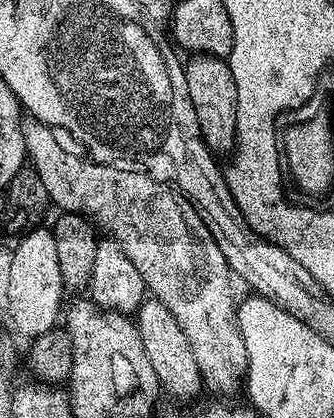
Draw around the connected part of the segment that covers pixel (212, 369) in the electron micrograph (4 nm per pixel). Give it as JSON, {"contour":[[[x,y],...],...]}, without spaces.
{"contour":[[[27,120],[27,121],[23,122],[23,140],[25,142],[25,148],[27,149],[27,158],[29,159],[29,166],[32,169],[35,170],[37,176],[40,178],[40,182],[42,182],[42,184],[44,184],[45,192],[48,193],[50,201],[52,203],[54,203],[55,206],[56,206],[56,204],[59,205],[60,207],[58,209],[60,211],[63,211],[63,212],[66,212],[66,213],[69,213],[69,214],[84,214],[87,218],[92,219],[94,221],[96,227],[98,227],[98,229],[100,231],[102,231],[102,233],[103,233],[103,230],[104,230],[104,232],[107,233],[107,234],[104,234],[104,235],[109,236],[110,241],[116,242],[116,244],[118,244],[119,247],[121,249],[123,249],[123,251],[125,252],[125,256],[129,256],[129,260],[133,260],[133,268],[137,268],[137,272],[141,272],[141,276],[143,277],[144,287],[146,287],[146,289],[148,291],[150,291],[150,293],[153,295],[154,298],[156,298],[158,300],[158,302],[160,302],[161,304],[165,304],[165,308],[169,308],[169,312],[173,312],[174,319],[176,319],[177,324],[179,324],[181,326],[181,332],[185,332],[185,337],[186,337],[186,339],[189,340],[189,348],[193,348],[193,356],[197,360],[197,368],[201,368],[201,376],[203,377],[204,387],[206,387],[206,389],[208,391],[211,389],[212,392],[215,393],[215,396],[227,396],[227,395],[223,395],[223,394],[233,393],[234,390],[238,388],[238,386],[239,386],[239,389],[240,389],[241,383],[244,381],[245,375],[247,373],[247,353],[245,352],[245,340],[243,339],[243,337],[241,336],[241,332],[239,331],[239,316],[238,316],[238,313],[237,313],[237,297],[235,298],[235,290],[234,290],[233,287],[231,287],[231,282],[233,283],[233,275],[232,275],[231,269],[229,268],[229,264],[225,260],[225,256],[221,256],[221,248],[217,248],[217,240],[213,240],[213,236],[209,232],[209,228],[201,220],[201,216],[193,208],[193,204],[189,204],[189,200],[186,198],[186,196],[179,193],[179,191],[176,190],[175,187],[169,186],[165,182],[159,182],[157,179],[151,177],[150,174],[144,172],[142,169],[139,169],[139,168],[124,168],[122,165],[119,165],[119,164],[104,164],[104,163],[101,163],[101,162],[96,162],[94,160],[88,160],[86,157],[83,157],[84,159],[78,158],[78,156],[75,155],[73,151],[66,150],[66,148],[63,147],[62,144],[59,143],[57,139],[55,139],[55,137],[57,137],[56,131],[54,129],[52,129],[52,127],[47,126],[43,122],[36,122],[34,120]]]}

